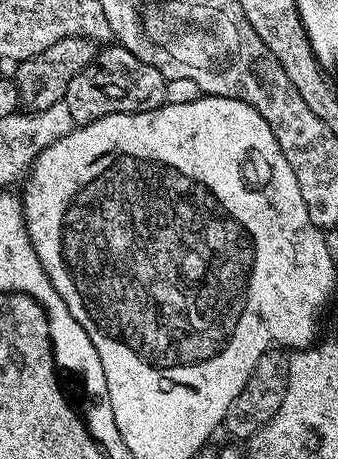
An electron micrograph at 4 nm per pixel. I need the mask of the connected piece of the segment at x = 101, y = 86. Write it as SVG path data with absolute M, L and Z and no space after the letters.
M112 46L101 47L97 51L96 57L90 62L90 66L86 66L86 70L82 70L82 74L74 74L74 82L70 82L70 86L66 86L66 94L62 102L66 106L70 106L70 115L74 117L77 126L93 124L95 120L101 120L102 117L110 114L149 112L165 103L166 78L163 74L154 70L154 66L142 62L142 58L130 54L130 50L119 46L108 47Z

